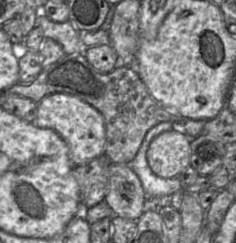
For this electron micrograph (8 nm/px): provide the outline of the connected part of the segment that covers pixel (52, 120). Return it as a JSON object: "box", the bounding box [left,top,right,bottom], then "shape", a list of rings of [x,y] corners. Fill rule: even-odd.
{"box":[34,93,105,167],"shape":[[[65,93],[45,96],[37,105],[34,124],[55,131],[67,144],[74,167],[85,165],[105,153],[105,122],[101,113],[78,97]]]}

